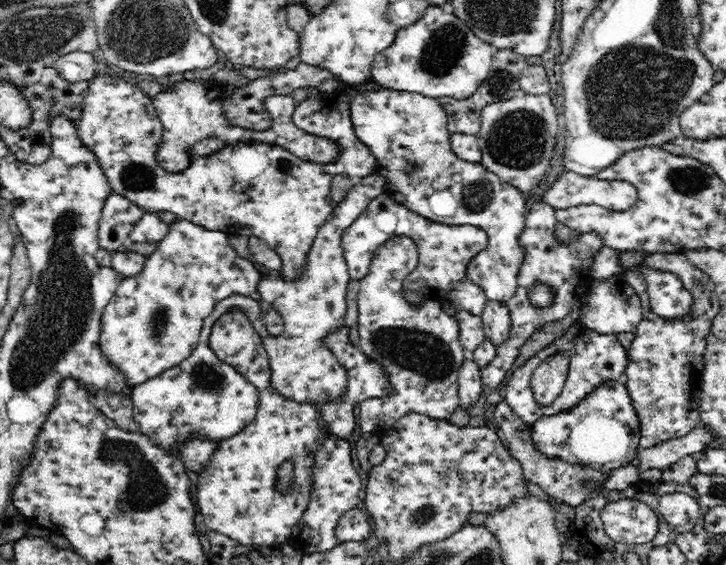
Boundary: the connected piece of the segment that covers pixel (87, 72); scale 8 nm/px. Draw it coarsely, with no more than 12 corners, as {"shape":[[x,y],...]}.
{"shape":[[64,54],[54,68],[70,83],[90,82],[100,72],[93,54]]}

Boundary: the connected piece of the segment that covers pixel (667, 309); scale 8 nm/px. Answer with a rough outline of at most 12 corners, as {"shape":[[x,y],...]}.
{"shape":[[640,264],[648,302],[666,320],[684,320],[694,298],[677,274]]}

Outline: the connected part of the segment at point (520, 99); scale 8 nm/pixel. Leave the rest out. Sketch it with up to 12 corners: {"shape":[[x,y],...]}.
{"shape":[[549,94],[481,110],[480,163],[525,195],[554,155]]}

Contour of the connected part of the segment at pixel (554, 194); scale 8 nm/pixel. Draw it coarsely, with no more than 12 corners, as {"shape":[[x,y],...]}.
{"shape":[[564,171],[541,198],[555,210],[598,205],[625,211],[638,200],[625,180]]}

